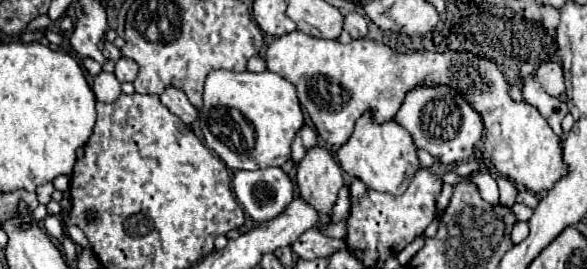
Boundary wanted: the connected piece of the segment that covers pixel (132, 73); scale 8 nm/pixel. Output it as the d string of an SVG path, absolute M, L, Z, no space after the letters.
M119 59L117 63L115 63L115 77L117 77L117 81L119 83L125 83L125 81L133 81L135 77L137 77L137 65L135 65L135 61L131 61L131 59Z

